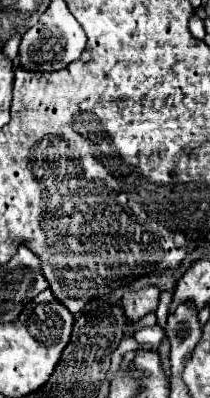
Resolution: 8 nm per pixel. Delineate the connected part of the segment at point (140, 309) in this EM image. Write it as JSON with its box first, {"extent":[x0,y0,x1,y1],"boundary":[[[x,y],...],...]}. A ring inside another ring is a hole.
{"extent":[122,286,160,320],"boundary":[[[146,286],[142,290],[126,294],[122,298],[124,314],[130,320],[138,320],[138,318],[146,316],[148,312],[154,312],[156,306],[158,306],[158,296],[160,296],[160,290],[156,286]]]}

